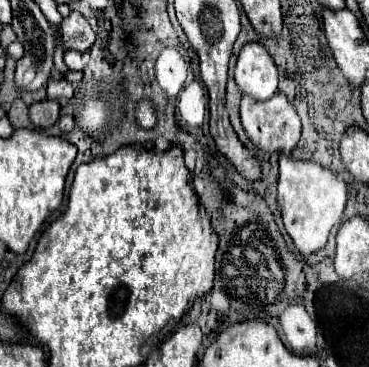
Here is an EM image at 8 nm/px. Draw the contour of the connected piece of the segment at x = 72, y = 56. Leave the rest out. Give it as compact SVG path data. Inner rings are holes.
M66 51L64 53L64 63L70 71L80 71L82 69L82 55L78 51Z

